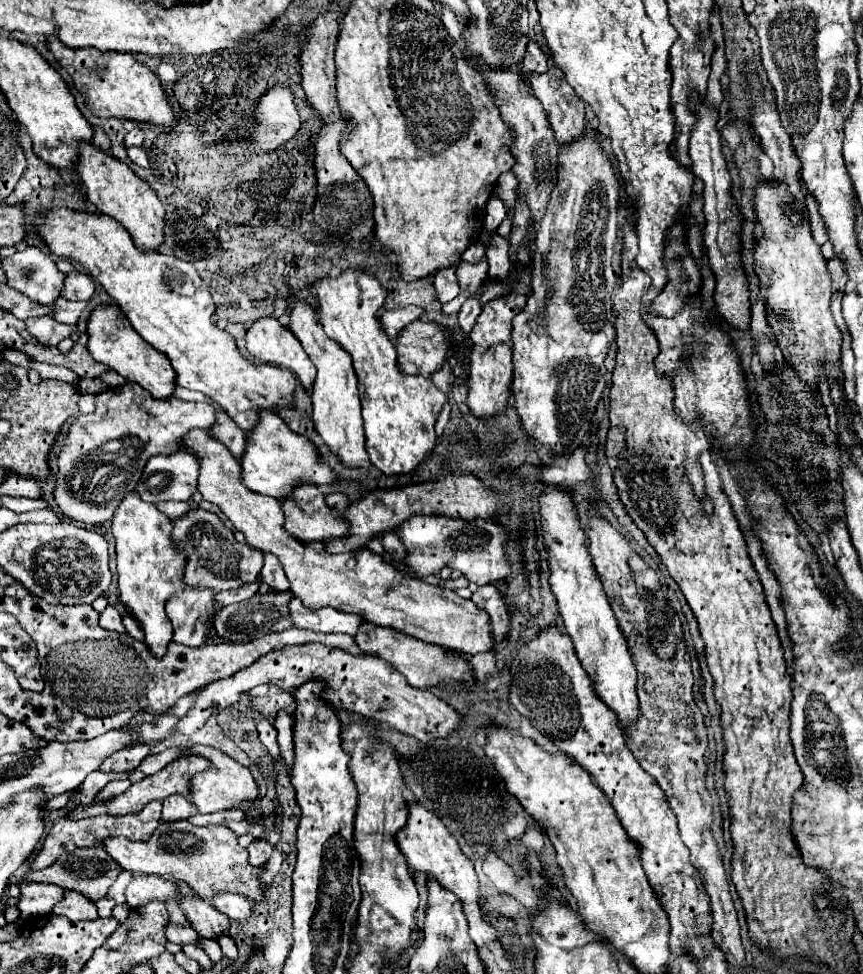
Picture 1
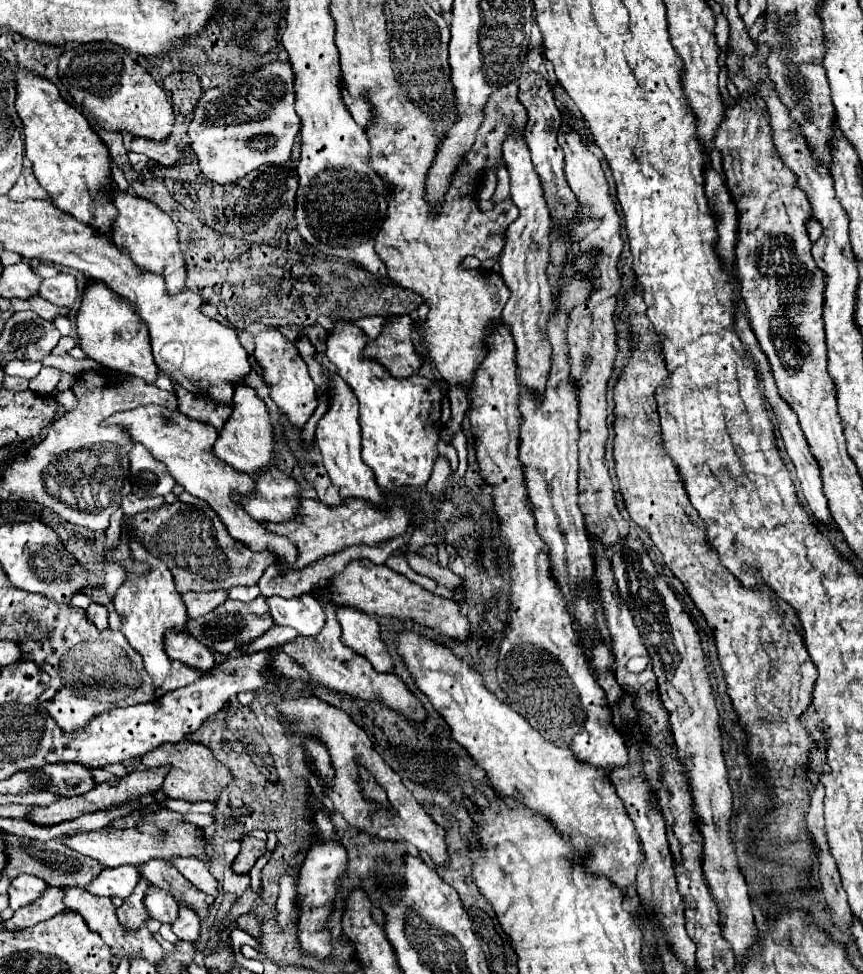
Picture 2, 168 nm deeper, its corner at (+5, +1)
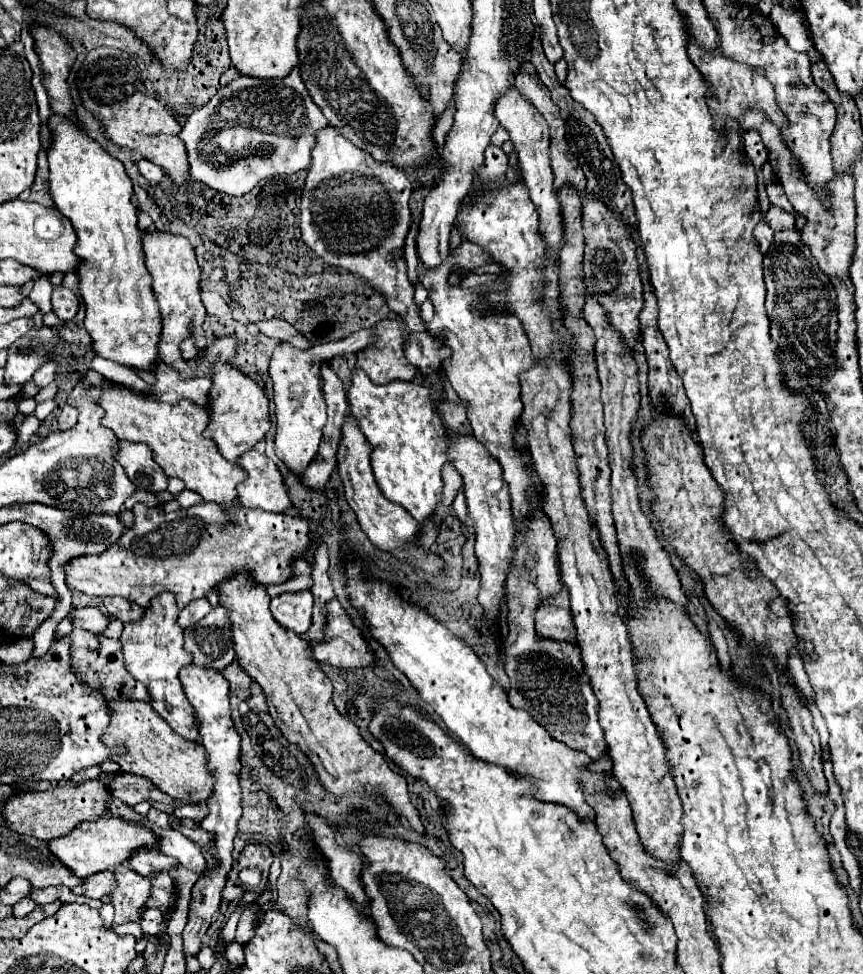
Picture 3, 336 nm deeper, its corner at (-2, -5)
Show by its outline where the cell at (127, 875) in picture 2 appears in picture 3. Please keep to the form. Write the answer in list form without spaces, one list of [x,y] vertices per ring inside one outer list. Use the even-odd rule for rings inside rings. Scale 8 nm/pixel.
[[[95,873],[87,879],[83,879],[83,885],[77,887],[77,893],[91,897],[91,899],[101,899],[109,891],[115,889],[115,877],[113,873]]]

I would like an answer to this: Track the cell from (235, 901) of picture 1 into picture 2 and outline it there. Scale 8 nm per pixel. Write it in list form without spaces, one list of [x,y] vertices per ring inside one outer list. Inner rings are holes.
[[[186,857],[186,859],[176,859],[172,861],[172,865],[192,883],[196,885],[200,891],[204,891],[206,895],[212,895],[212,897],[218,897],[218,881],[216,877],[208,871],[208,865],[206,861],[202,859],[196,859],[196,857]]]

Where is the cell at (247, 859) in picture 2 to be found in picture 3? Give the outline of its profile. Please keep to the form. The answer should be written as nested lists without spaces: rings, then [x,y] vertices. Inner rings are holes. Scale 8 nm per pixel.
[[[249,843],[249,845],[245,845],[245,849],[241,851],[241,857],[237,859],[237,863],[233,865],[233,869],[231,869],[231,873],[229,873],[229,881],[239,883],[237,873],[239,873],[243,867],[257,867],[257,869],[261,869],[263,881],[265,881],[267,875],[269,875],[271,863],[273,863],[273,857],[271,857],[271,851],[269,851],[267,845],[253,845],[253,843]]]

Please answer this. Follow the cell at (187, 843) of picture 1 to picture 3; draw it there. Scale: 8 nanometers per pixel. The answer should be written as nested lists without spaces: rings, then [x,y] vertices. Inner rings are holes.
[[[101,817],[97,821],[79,823],[69,835],[51,839],[47,847],[51,849],[51,853],[55,853],[55,857],[59,857],[59,861],[63,861],[63,865],[71,869],[71,873],[75,873],[75,877],[85,879],[91,873],[99,873],[105,869],[113,871],[115,865],[129,861],[133,851],[139,847],[157,847],[157,837],[147,827],[117,817]]]

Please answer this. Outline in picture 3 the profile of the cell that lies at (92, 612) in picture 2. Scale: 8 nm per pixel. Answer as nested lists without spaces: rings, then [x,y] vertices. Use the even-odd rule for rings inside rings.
[[[85,607],[85,609],[77,609],[71,621],[73,621],[73,627],[81,627],[91,633],[101,633],[107,627],[109,617],[95,607]]]

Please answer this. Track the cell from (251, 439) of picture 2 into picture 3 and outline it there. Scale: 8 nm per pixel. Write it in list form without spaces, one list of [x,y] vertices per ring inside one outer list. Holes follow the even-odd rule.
[[[215,365],[215,369],[211,369],[211,381],[213,381],[213,387],[209,391],[207,437],[215,441],[215,445],[219,447],[219,453],[227,461],[237,463],[237,459],[247,449],[253,449],[269,431],[271,427],[269,399],[257,381],[249,379],[243,371],[239,371],[233,365]]]

